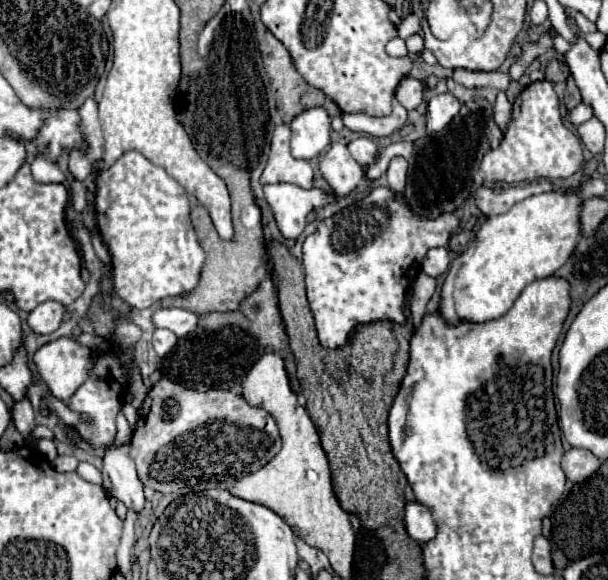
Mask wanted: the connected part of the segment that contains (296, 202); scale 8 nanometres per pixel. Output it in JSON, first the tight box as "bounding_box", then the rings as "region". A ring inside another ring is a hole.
{"bounding_box":[265,184,335,238],"region":[[[267,184],[267,186],[265,186],[265,198],[267,198],[267,202],[269,202],[269,206],[271,206],[273,214],[275,214],[277,226],[279,226],[279,230],[283,232],[285,238],[297,238],[297,236],[303,232],[303,228],[305,228],[305,218],[307,218],[307,214],[309,214],[311,210],[315,210],[315,208],[329,206],[329,204],[333,204],[333,200],[335,200],[333,194],[327,194],[327,192],[319,190],[319,188],[309,188],[309,190],[305,190],[305,188],[295,186],[295,184]]]}

